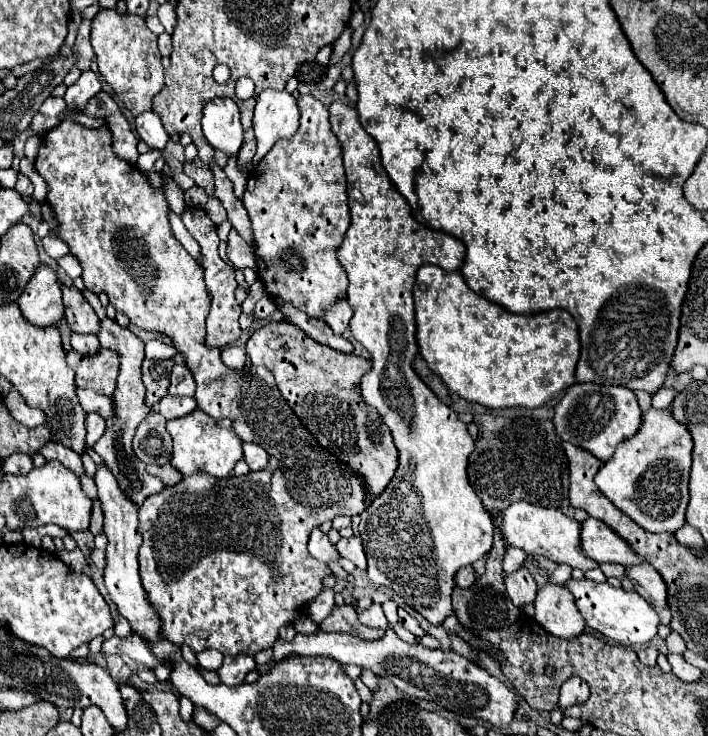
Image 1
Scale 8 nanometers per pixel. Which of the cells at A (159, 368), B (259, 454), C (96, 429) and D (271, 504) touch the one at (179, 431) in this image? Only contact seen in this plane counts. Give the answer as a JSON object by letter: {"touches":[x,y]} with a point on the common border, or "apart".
{"A":"apart","B":{"touches":[242,449]},"C":"apart","D":{"touches":[220,420]}}

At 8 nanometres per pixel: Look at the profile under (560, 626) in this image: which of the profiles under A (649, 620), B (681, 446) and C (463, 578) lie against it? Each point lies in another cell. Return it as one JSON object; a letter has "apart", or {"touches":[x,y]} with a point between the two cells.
{"A":{"touches":[575,604]},"B":"apart","C":"apart"}

